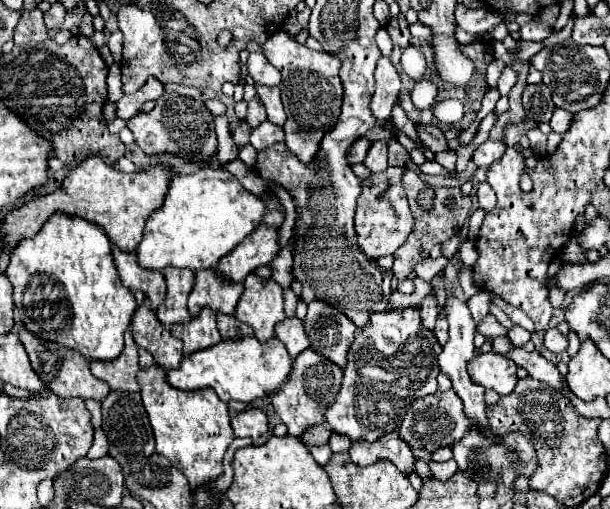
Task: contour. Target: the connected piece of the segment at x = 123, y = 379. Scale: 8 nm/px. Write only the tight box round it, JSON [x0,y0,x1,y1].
[91,329,139,393]

